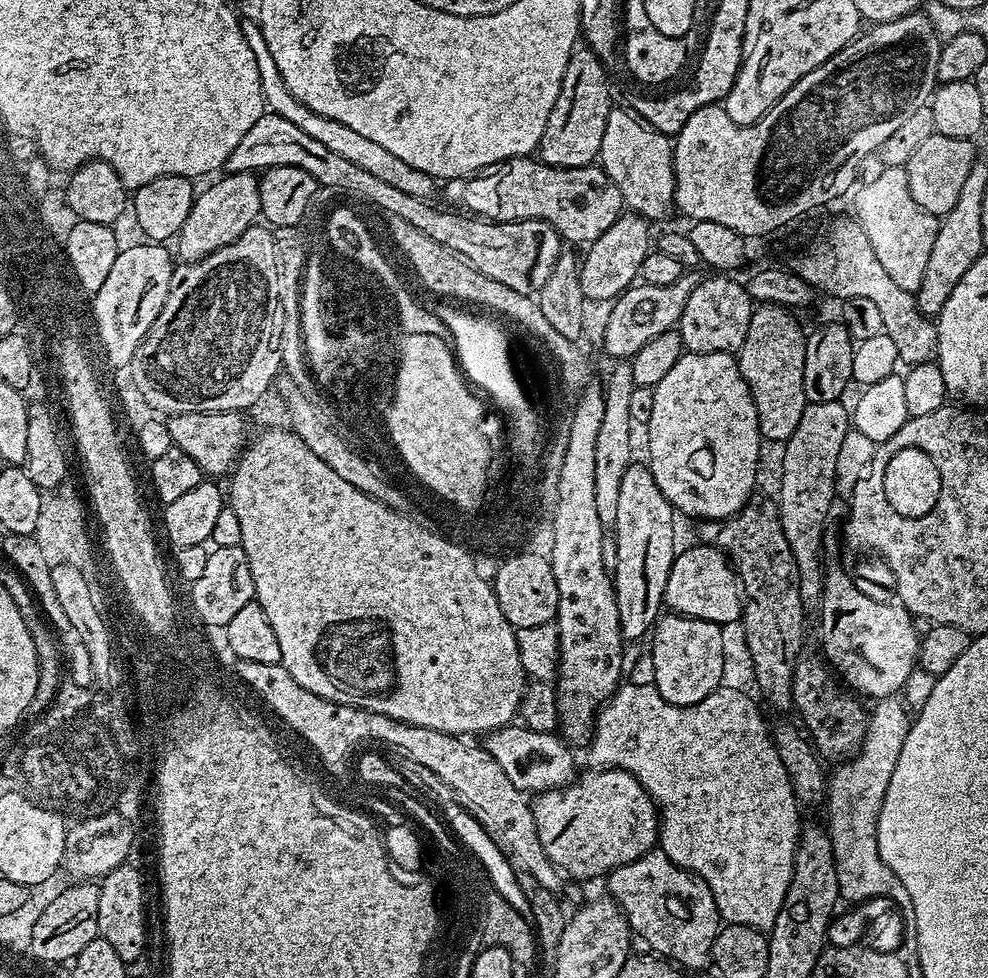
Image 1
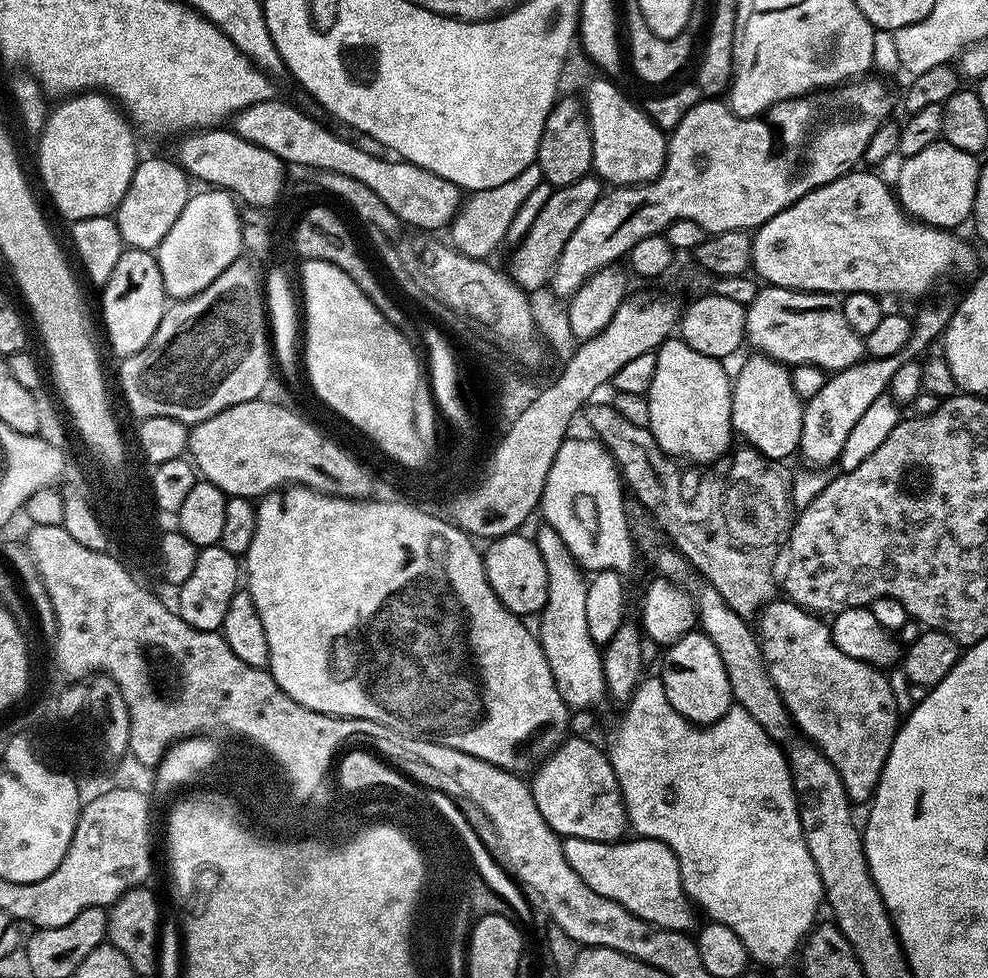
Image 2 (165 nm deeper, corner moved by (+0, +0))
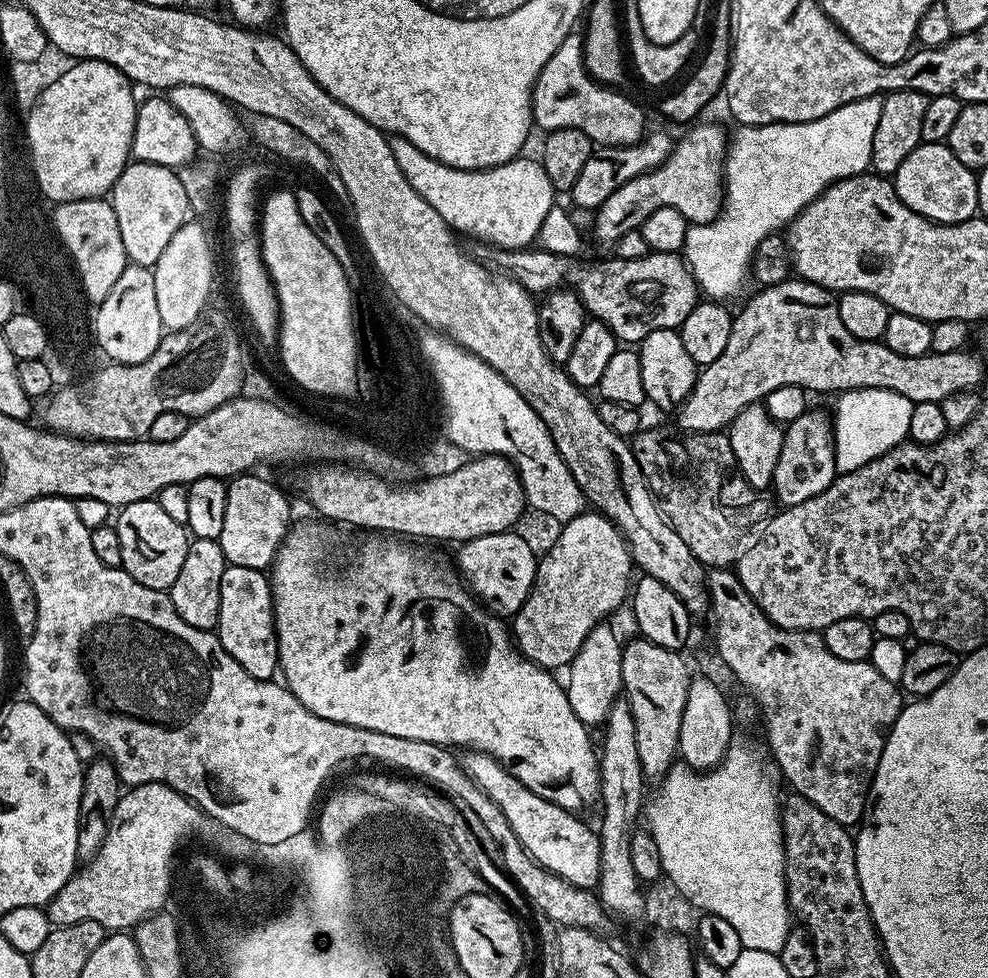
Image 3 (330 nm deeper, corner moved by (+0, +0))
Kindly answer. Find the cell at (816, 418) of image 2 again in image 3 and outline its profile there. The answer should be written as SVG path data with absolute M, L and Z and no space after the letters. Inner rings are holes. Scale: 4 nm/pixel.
M809 410L784 428L782 454L774 466L771 491L784 508L793 508L825 492L836 479L836 443L832 440L832 422L827 415Z

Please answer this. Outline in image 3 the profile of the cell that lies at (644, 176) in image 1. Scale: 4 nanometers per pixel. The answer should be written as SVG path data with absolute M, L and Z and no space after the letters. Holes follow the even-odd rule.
M576 34L564 39L562 46L558 46L554 54L550 54L550 62L542 66L542 74L538 74L536 85L532 88L532 123L535 127L543 128L546 133L559 128L582 130L582 134L586 134L593 145L610 148L641 143L646 135L643 110L630 97L623 96L620 90L605 86L589 76L588 68L584 65L584 42Z

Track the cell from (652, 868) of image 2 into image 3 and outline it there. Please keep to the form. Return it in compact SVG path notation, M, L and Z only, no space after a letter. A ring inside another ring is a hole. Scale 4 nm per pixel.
M465 751L462 756L462 763L464 773L496 803L498 810L502 810L502 814L506 814L506 822L510 822L510 830L514 830L514 834L518 834L518 842L522 842L524 849L547 872L552 872L555 876L560 876L566 882L570 882L579 888L592 890L597 887L599 882L600 838L595 827L592 826L591 828L590 825L583 824L577 813L567 812L562 806L554 806L554 802L546 802L546 798L538 798L538 794L534 794L534 790L526 790L526 786L522 786L522 782L518 782L518 778L514 778L514 774L510 774L507 768L504 768L491 756L486 755L485 752Z

